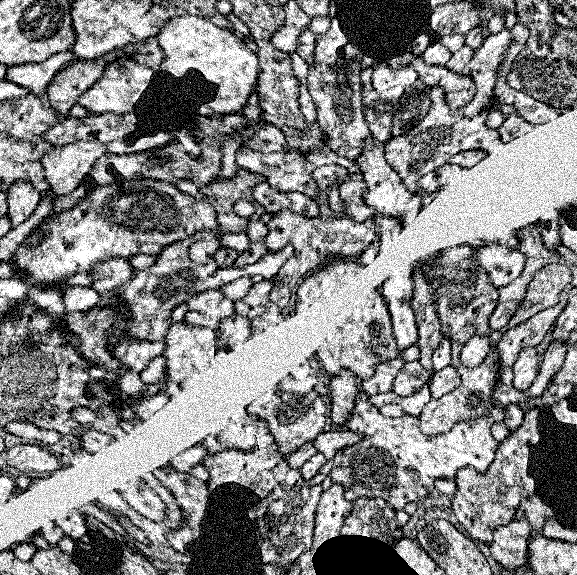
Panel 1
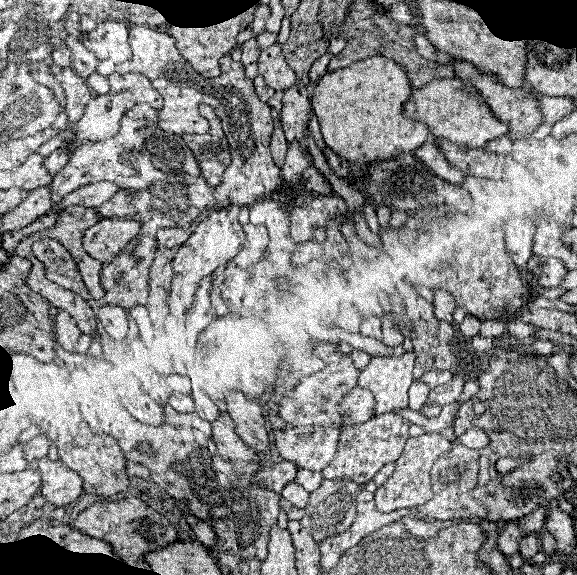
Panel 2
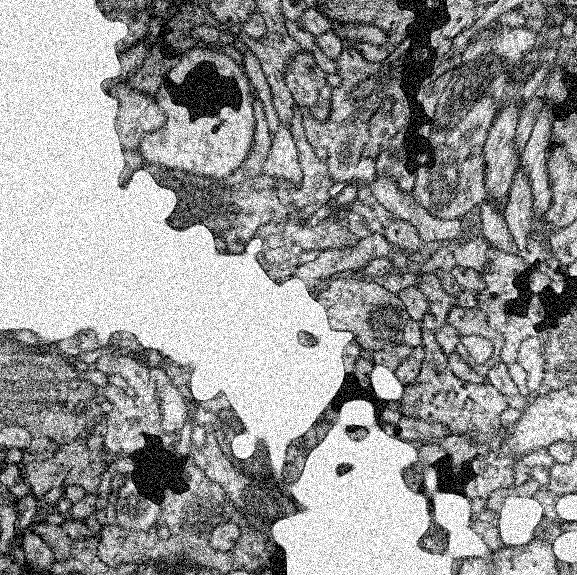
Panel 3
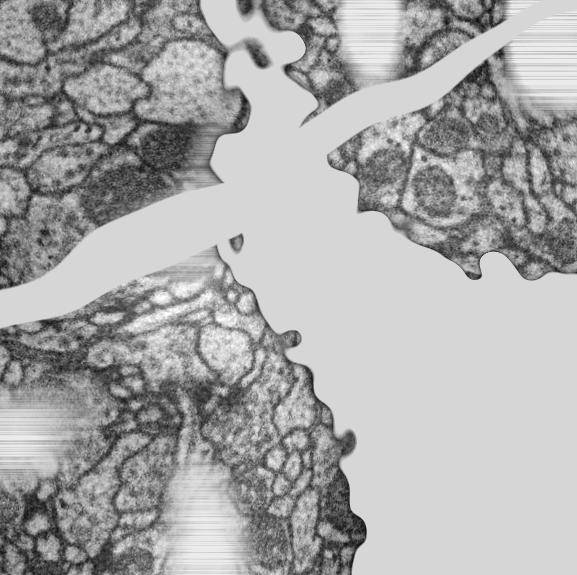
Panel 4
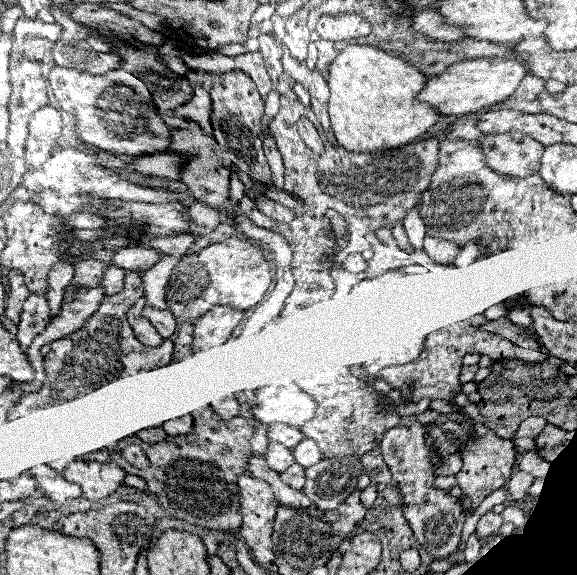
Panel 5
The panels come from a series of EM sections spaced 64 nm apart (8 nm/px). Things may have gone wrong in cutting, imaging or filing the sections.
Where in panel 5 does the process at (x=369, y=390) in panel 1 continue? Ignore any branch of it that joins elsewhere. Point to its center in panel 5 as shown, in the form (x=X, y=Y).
(x=163, y=322)

